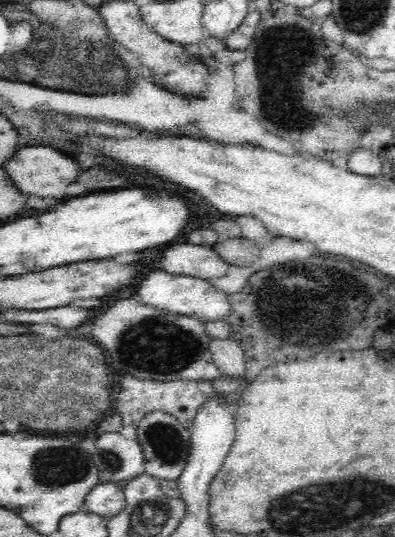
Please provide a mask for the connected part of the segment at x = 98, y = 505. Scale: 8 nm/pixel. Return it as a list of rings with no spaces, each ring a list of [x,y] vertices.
[[[99,483],[87,494],[84,510],[95,513],[97,516],[110,518],[120,513],[125,505],[124,489],[116,483]]]

